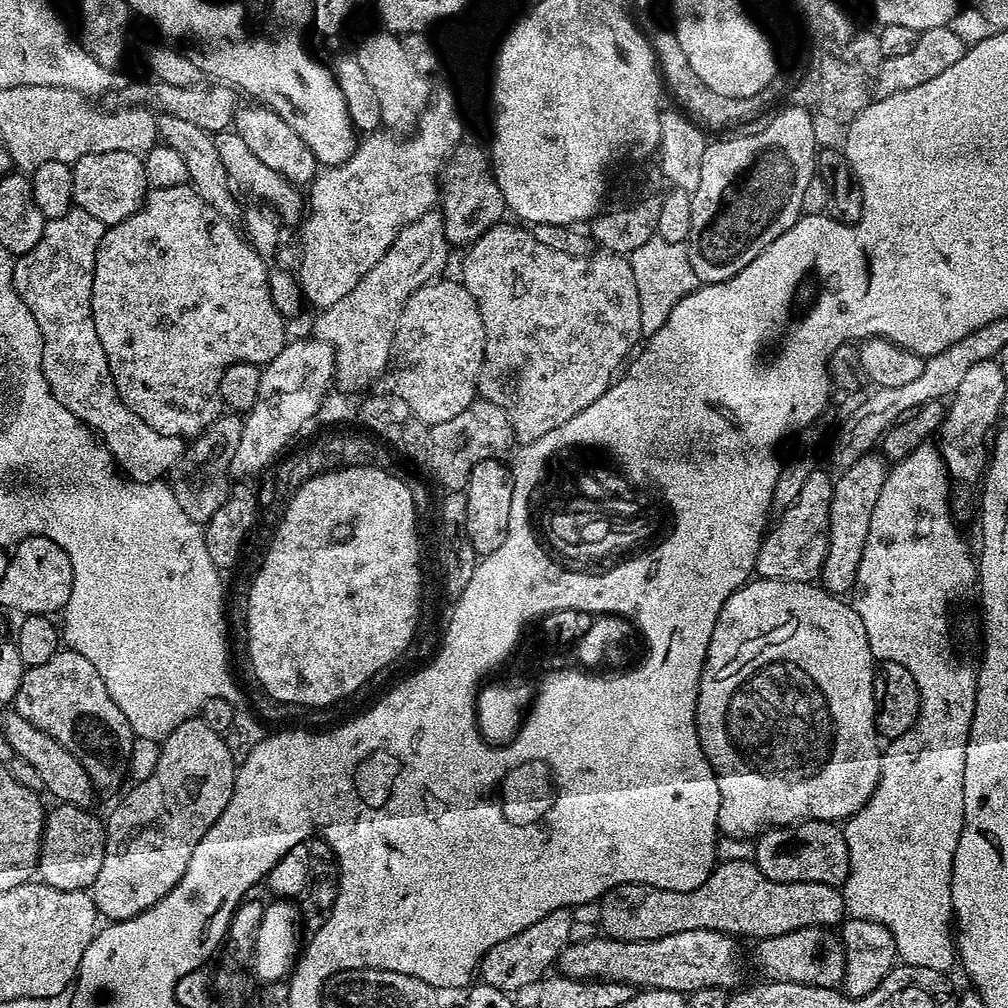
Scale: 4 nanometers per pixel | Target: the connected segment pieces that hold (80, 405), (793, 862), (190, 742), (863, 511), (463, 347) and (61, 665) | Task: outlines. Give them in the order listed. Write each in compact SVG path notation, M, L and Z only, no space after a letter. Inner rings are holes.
M75 206L62 218L47 221L38 246L25 256L15 257L12 281L14 290L18 290L22 302L34 314L34 322L38 322L44 339L42 370L54 398L92 429L123 475L154 484L171 473L186 444L181 437L158 434L158 430L146 426L138 414L124 405L112 381L110 362L106 362L106 350L98 342L92 317L94 262L105 227L94 214L86 214L86 210Z
M804 820L800 824L773 826L755 837L754 843L754 863L774 882L822 882L840 888L850 871L844 829L831 820Z
M199 718L183 720L169 736L164 737L159 747L160 757L157 760L157 765L154 766L154 772L145 781L133 783L131 785L133 788L117 802L116 809L109 814L108 820L106 816L102 870L98 870L98 878L94 878L90 895L97 913L103 919L105 916L105 921L108 922L129 920L138 914L142 914L147 908L154 906L154 902L158 902L170 890L174 890L174 886L178 886L182 874L186 874L186 866L190 866L190 854L194 854L194 850L198 847L198 842L202 842L202 838L206 838L206 830L210 830L210 826L214 826L214 822L218 822L218 818L222 814L222 810L226 810L226 802L230 802L230 794L234 790L238 767L237 761L233 759L230 750L227 748L227 742L224 741L223 735L210 730L210 726L206 726L206 722L202 722Z
M867 454L860 457L858 462L854 462L854 466L843 469L835 477L830 498L828 553L824 559L822 573L823 587L833 594L851 593L855 586L855 576L862 560L863 546L867 542L870 516L878 500L878 494L882 491L883 483L886 482L889 469L889 465L884 465L876 454Z
M456 278L453 280L437 279L431 284L423 284L409 300L404 304L404 309L400 315L400 321L396 327L394 334L394 342L392 343L392 359L391 367L396 367L396 388L395 395L402 398L402 402L406 402L406 406L410 406L410 410L414 410L414 414L420 421L426 425L434 425L438 422L447 422L449 418L455 418L459 412L466 410L466 406L470 406L472 401L477 399L478 389L476 383L480 377L480 367L484 361L484 343L486 342L486 330L482 326L482 314L478 314L478 302L470 294L470 290L466 290L466 286Z
M61 650L54 658L42 662L42 666L25 668L14 707L26 722L50 734L54 742L66 746L82 762L82 770L90 774L93 789L108 792L126 780L134 739L132 727L126 722L126 714L118 710L118 702L110 698L110 690L106 690L98 670L82 654Z

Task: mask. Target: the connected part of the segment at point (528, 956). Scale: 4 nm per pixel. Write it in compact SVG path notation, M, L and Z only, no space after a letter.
M569 908L551 911L546 918L534 922L533 926L523 932L492 946L480 962L478 974L481 981L509 994L532 984L537 985L549 973L548 968L559 961L559 956L573 939L572 914Z

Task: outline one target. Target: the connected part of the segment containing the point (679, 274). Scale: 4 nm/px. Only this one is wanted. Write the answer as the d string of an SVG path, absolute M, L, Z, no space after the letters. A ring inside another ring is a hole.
M655 235L630 255L634 282L638 286L638 306L642 306L641 337L653 336L670 318L670 310L698 287L694 266L690 266L687 243L666 242Z

